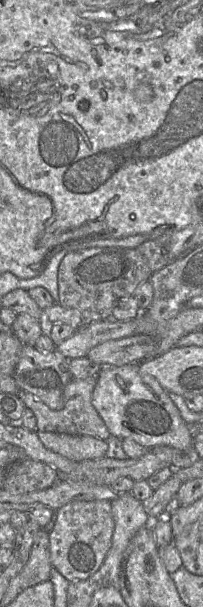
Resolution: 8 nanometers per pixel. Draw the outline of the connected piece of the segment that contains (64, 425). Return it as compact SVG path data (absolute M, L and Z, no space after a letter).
M92 376L86 379L72 380L68 383L63 390L65 405L61 410L49 408L39 398L26 391L17 391L16 395L22 400L25 407L34 413L37 419L36 431L87 435L101 440L107 440L111 434L92 404L92 393L96 382L97 378Z

